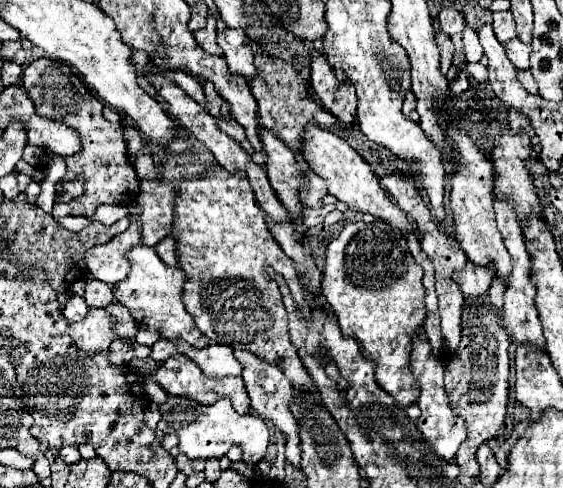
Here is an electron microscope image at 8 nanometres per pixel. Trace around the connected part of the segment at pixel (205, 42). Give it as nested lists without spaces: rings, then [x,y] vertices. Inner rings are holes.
[[[213,16],[207,18],[207,26],[205,26],[203,30],[193,32],[197,44],[199,44],[205,52],[209,52],[209,54],[221,54],[221,48],[219,48],[219,44],[215,42],[215,34],[217,34],[217,28],[215,28],[215,18],[213,18]]]

